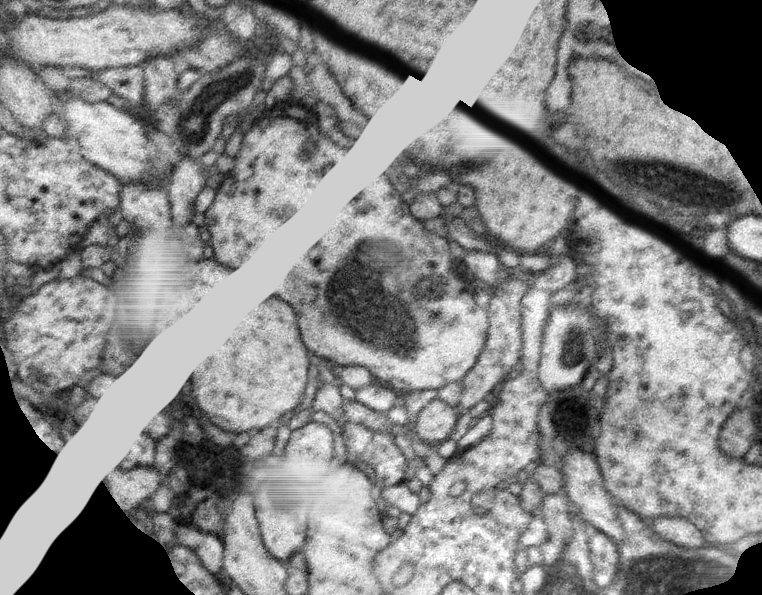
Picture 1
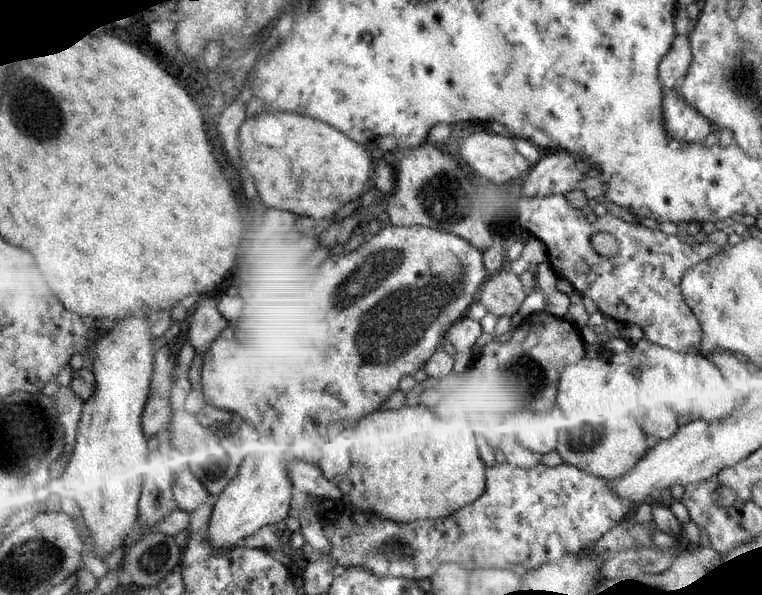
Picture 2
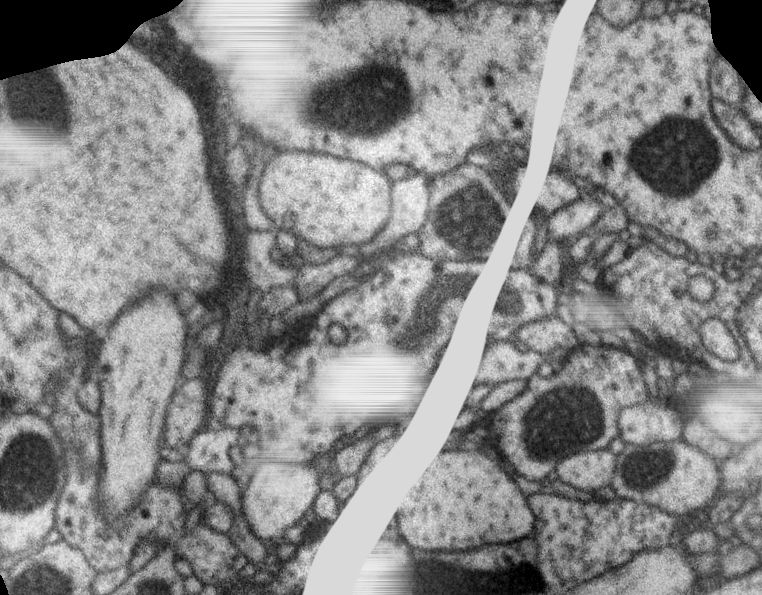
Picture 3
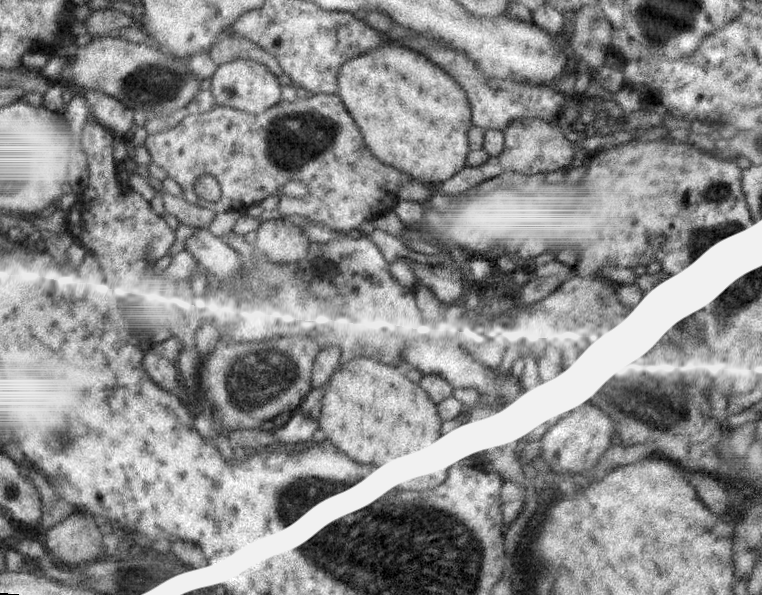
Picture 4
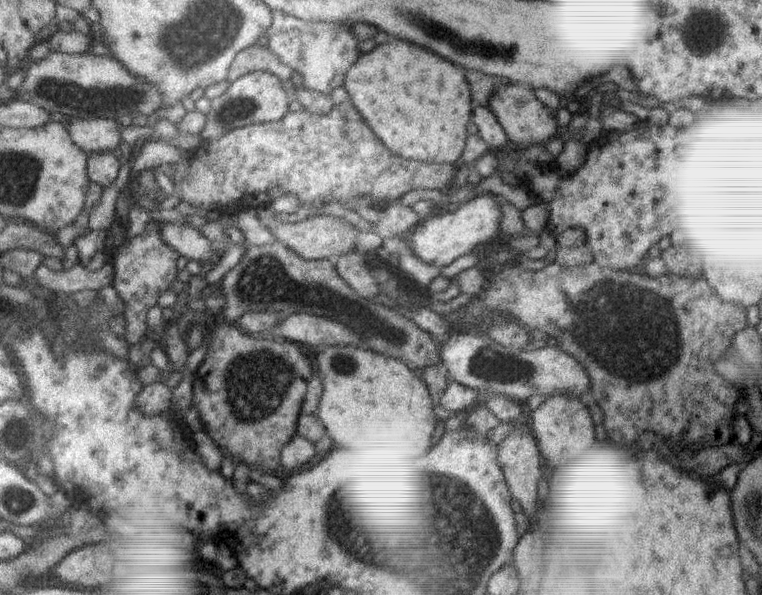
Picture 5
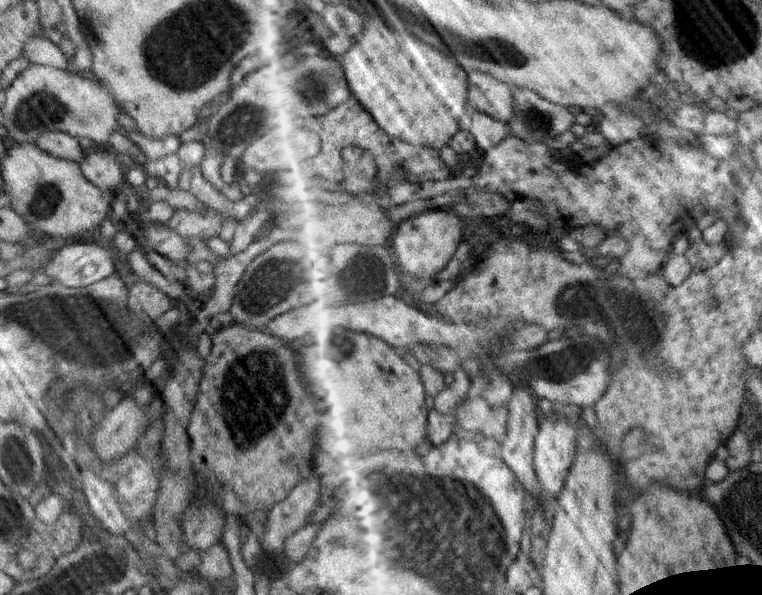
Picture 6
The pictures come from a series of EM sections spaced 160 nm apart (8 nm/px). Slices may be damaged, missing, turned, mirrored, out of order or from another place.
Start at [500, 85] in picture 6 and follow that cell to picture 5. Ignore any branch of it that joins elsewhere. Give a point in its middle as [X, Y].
[527, 122]

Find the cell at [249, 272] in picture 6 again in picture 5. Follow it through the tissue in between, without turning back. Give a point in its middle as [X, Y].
[270, 278]

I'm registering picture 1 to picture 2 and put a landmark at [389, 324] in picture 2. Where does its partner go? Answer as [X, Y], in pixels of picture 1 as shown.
[381, 312]

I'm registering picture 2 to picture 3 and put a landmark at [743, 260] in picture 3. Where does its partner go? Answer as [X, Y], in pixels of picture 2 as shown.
[700, 228]

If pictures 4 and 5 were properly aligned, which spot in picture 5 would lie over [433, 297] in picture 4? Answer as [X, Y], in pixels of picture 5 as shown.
[447, 287]

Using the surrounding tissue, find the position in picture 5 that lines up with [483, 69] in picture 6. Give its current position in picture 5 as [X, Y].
[482, 68]

